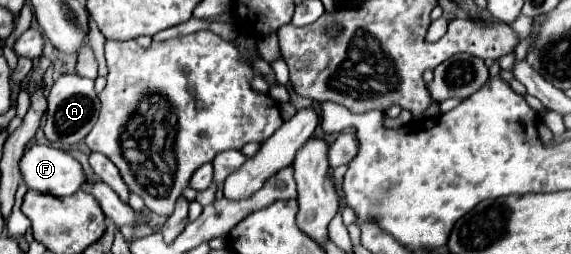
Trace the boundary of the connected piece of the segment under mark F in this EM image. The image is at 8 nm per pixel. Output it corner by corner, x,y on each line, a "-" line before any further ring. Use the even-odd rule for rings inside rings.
47,144
29,146
19,162
19,170
27,188
53,196
71,196
85,182
81,164
65,150

